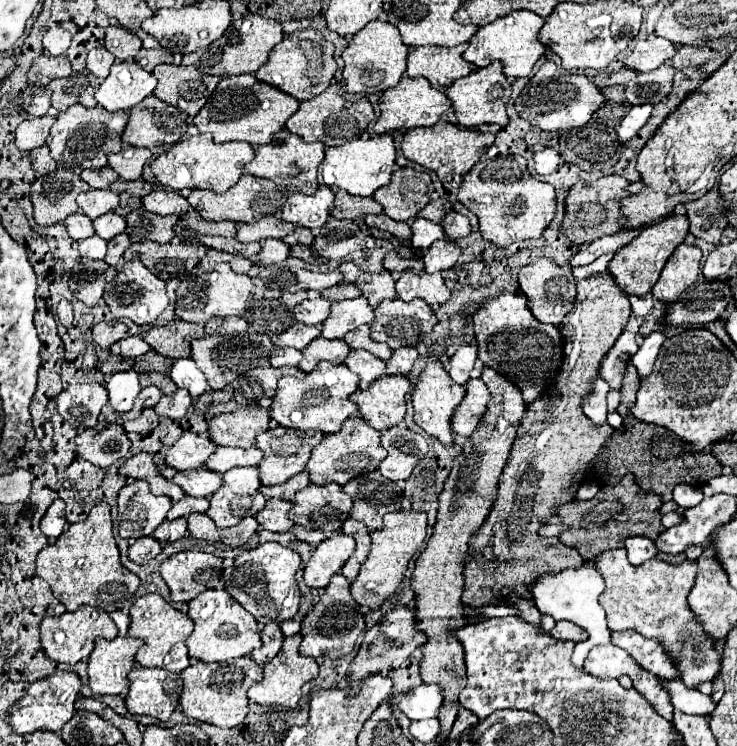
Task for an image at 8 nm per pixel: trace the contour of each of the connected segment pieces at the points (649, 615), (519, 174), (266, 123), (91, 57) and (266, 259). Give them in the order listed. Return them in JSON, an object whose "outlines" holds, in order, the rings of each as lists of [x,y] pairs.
{"outlines":[[[[612,549],[602,553],[596,565],[606,581],[606,589],[600,595],[600,605],[606,611],[610,631],[632,629],[644,637],[662,639],[666,651],[676,659],[680,679],[688,689],[698,689],[702,681],[712,681],[712,677],[718,675],[720,657],[714,649],[716,643],[704,635],[686,601],[688,591],[694,585],[696,563],[684,561],[682,565],[668,565],[660,559],[648,559],[634,567],[628,563],[626,549]]],[[[498,155],[496,159],[480,161],[464,175],[458,191],[458,201],[478,217],[482,237],[496,247],[508,247],[516,241],[538,239],[554,219],[556,211],[554,187],[536,181],[526,169],[526,159],[520,155]]],[[[236,75],[218,83],[206,105],[194,117],[194,125],[200,133],[210,133],[216,143],[246,141],[256,147],[268,143],[274,133],[284,129],[284,123],[296,113],[298,105],[300,103],[294,97],[258,81],[254,75]]],[[[98,47],[98,49],[92,49],[88,53],[88,61],[86,61],[86,67],[98,77],[98,79],[106,79],[108,73],[110,73],[110,65],[114,63],[114,57],[108,49],[104,47]]],[[[268,239],[268,241],[262,241],[262,249],[256,255],[256,259],[260,267],[262,265],[268,267],[268,265],[278,265],[284,259],[288,259],[288,253],[290,253],[290,247],[282,239]]]]}

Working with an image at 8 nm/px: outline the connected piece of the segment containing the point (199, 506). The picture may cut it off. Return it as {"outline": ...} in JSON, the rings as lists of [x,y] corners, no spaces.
{"outline":[[[184,495],[180,501],[176,501],[172,505],[172,509],[168,511],[168,521],[174,521],[178,517],[188,517],[190,513],[204,513],[208,509],[208,499],[206,497],[188,497]]]}

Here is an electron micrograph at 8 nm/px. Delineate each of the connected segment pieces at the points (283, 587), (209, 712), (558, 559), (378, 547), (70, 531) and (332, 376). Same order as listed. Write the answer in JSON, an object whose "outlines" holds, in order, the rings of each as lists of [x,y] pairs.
{"outlines":[[[[262,543],[254,549],[242,551],[230,567],[224,569],[224,589],[260,623],[280,623],[284,619],[292,619],[298,613],[300,591],[296,583],[296,571],[300,567],[300,555],[290,547],[282,547],[278,543]]],[[[250,655],[226,663],[202,663],[198,659],[192,659],[190,667],[184,669],[180,677],[184,681],[184,691],[178,703],[186,717],[210,723],[214,727],[236,727],[248,713],[246,691],[260,681],[262,667]]],[[[608,271],[578,281],[574,305],[558,325],[564,337],[564,365],[560,365],[556,385],[552,385],[550,393],[526,405],[508,463],[498,481],[494,505],[480,531],[472,535],[464,565],[464,605],[492,605],[500,593],[518,593],[532,603],[530,585],[538,575],[558,573],[584,563],[576,549],[566,547],[558,539],[540,537],[538,529],[544,517],[556,515],[562,503],[576,497],[578,487],[584,483],[586,465],[614,431],[608,423],[592,423],[582,413],[580,405],[584,395],[592,389],[592,379],[598,375],[604,355],[620,337],[630,311],[628,295],[616,285]]],[[[396,511],[384,515],[384,527],[372,533],[372,549],[368,559],[362,563],[356,579],[350,585],[352,597],[358,605],[378,609],[390,595],[396,593],[404,579],[408,561],[420,549],[426,537],[426,513],[424,511]]],[[[108,503],[94,505],[86,521],[68,525],[54,543],[46,545],[36,557],[36,573],[48,581],[54,597],[62,601],[66,611],[76,611],[82,605],[92,605],[106,613],[126,609],[140,587],[140,579],[120,563]]],[[[320,361],[320,365],[316,365],[316,369],[308,373],[302,381],[292,377],[282,377],[278,381],[278,389],[270,405],[270,419],[290,429],[300,431],[320,429],[326,435],[336,433],[348,417],[358,413],[358,407],[348,399],[356,389],[358,389],[358,377],[346,365]]]]}

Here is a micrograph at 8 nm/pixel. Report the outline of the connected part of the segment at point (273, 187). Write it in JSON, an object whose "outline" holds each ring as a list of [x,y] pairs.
{"outline":[[[244,173],[240,177],[240,181],[234,187],[230,187],[224,195],[218,195],[218,193],[206,191],[206,189],[204,191],[196,189],[186,199],[206,221],[224,221],[226,219],[226,221],[234,221],[234,223],[250,223],[250,221],[258,221],[260,217],[280,213],[288,199],[288,191],[280,189],[276,183],[272,183],[268,179],[258,179],[258,177]]]}

